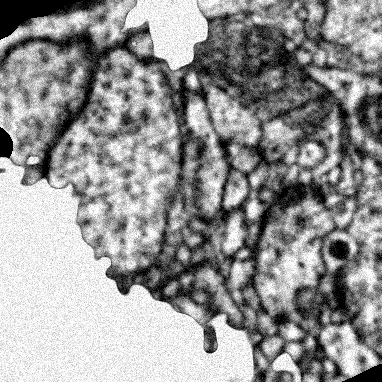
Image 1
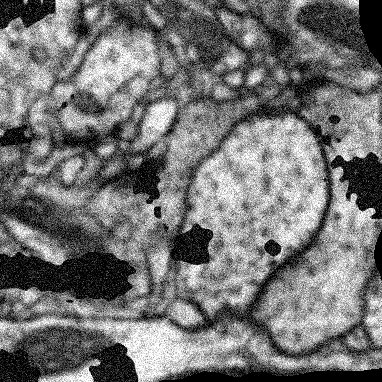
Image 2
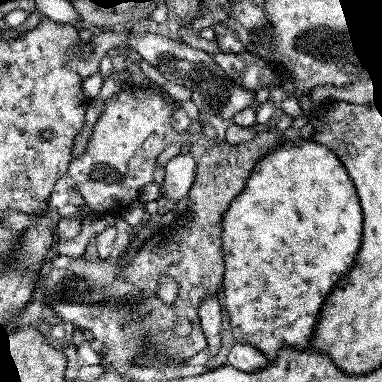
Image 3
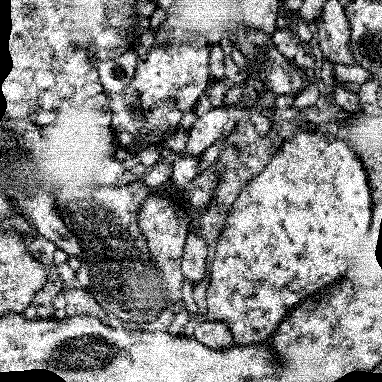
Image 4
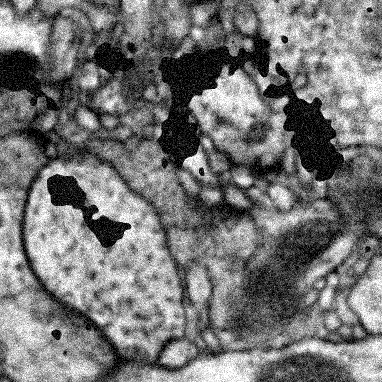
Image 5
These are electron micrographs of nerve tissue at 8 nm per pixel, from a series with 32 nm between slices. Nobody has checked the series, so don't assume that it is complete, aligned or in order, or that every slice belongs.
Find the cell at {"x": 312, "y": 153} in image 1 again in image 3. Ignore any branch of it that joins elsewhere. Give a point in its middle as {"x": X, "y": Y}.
{"x": 105, "y": 240}

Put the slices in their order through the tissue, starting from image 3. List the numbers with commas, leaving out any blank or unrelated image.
3, 2, 5, 4, 1

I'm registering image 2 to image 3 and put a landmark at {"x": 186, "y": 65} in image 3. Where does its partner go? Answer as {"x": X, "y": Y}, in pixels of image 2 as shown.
{"x": 187, "y": 14}

